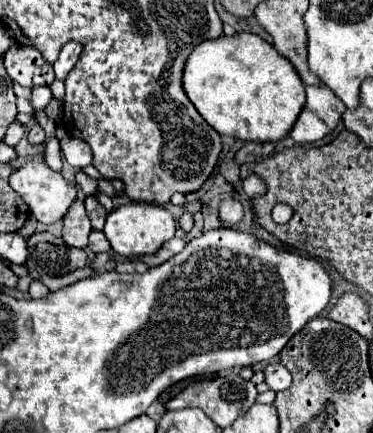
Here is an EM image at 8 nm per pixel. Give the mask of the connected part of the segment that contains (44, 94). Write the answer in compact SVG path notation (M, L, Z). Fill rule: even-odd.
M40 85L40 87L34 87L34 89L32 89L32 107L34 107L34 109L44 109L44 107L50 103L50 99L52 99L50 87Z

